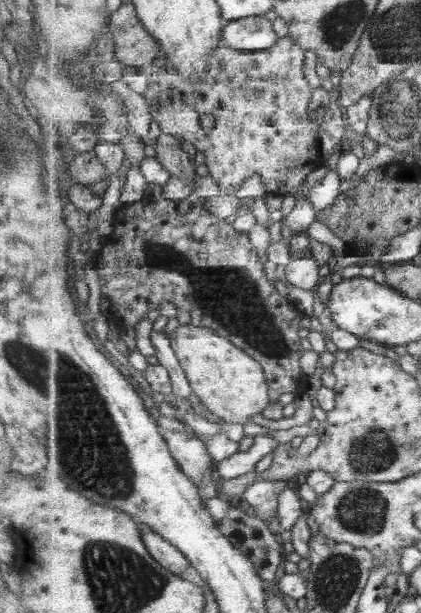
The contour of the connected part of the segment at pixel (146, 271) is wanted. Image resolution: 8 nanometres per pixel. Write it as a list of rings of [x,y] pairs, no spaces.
[[[148,194],[141,202],[122,205],[117,209],[113,233],[98,246],[101,255],[91,262],[103,283],[100,286],[103,289],[102,296],[109,296],[114,305],[110,317],[118,326],[137,325],[147,317],[148,311],[157,309],[159,303],[174,303],[177,309],[190,313],[191,324],[215,330],[262,363],[270,384],[270,405],[261,414],[266,419],[286,421],[281,395],[299,395],[308,387],[309,375],[303,371],[301,363],[307,349],[299,335],[299,323],[304,313],[280,293],[275,283],[269,282],[263,265],[264,254],[252,245],[251,234],[241,233],[233,223],[225,223],[223,218],[214,216],[206,208],[206,198],[197,198],[191,194],[188,198],[176,200]]]

